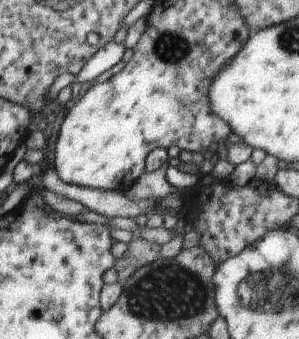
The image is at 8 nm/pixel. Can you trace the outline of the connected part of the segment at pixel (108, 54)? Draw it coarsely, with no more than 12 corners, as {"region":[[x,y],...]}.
{"region":[[109,41],[75,77],[80,84],[94,80],[121,62],[123,43]]}

